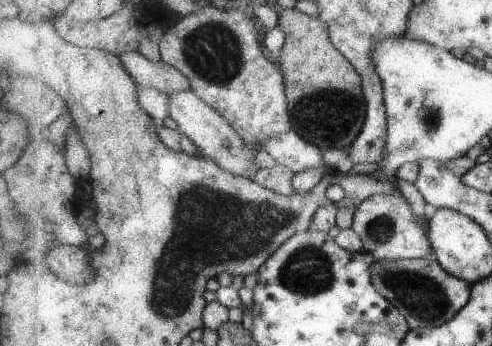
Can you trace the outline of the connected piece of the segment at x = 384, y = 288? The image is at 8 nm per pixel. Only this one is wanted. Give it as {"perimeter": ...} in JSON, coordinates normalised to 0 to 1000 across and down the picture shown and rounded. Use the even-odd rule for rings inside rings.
{"perimeter":[[[884,743],[846,749],[768,749],[756,769],[756,812],[829,919],[835,948],[890,945],[917,925],[959,858],[959,824],[911,792]]]}

